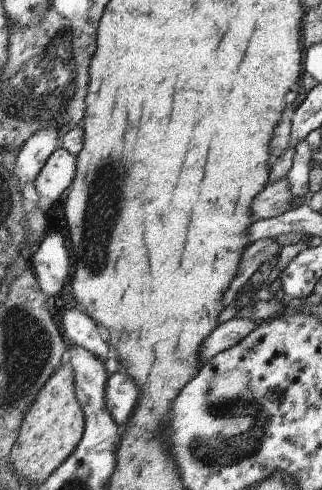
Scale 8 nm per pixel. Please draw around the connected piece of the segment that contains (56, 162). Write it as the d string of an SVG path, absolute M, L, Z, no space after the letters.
M64 147L58 149L38 176L38 194L48 203L60 200L74 184L78 171L79 157Z

